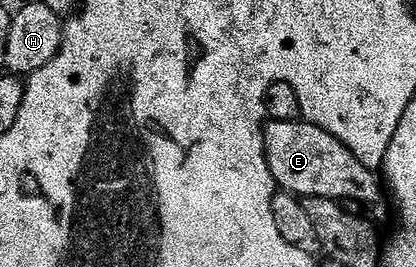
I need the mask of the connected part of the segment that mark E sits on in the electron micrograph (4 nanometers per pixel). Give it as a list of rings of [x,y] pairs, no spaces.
[[[307,119],[269,120],[264,127],[264,147],[270,171],[273,173],[273,179],[283,192],[295,194],[300,199],[321,197],[322,199],[344,203],[357,201],[358,204],[372,209],[370,217],[373,222],[381,223],[380,221],[387,219],[388,209],[390,213],[390,197],[382,184],[381,178],[373,170],[367,169],[358,159],[354,159],[354,155],[350,150],[338,139],[334,139],[334,135],[322,131],[322,127],[312,124]]]

